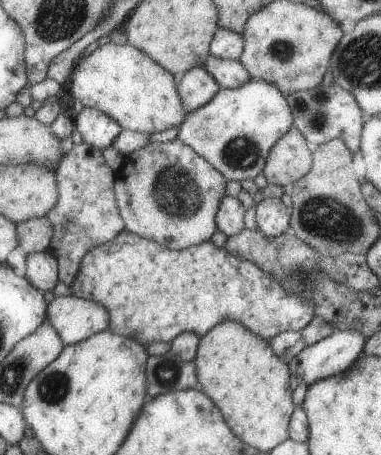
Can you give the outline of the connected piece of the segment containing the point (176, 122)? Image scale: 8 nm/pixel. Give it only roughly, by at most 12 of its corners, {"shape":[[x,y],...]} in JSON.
{"shape":[[132,44],[78,61],[65,89],[123,128],[186,117],[177,78]]}

